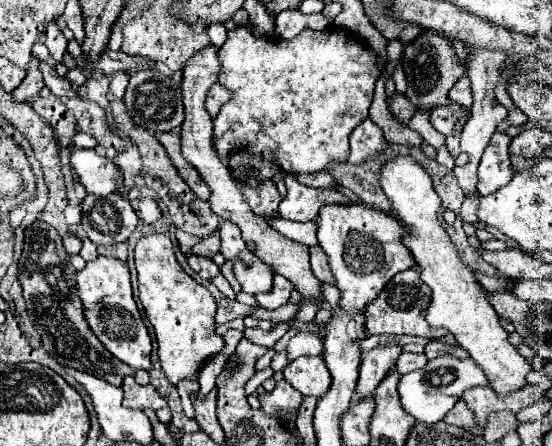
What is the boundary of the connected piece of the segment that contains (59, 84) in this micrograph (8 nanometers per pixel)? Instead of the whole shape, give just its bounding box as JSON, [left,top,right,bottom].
[40,61,76,97]

